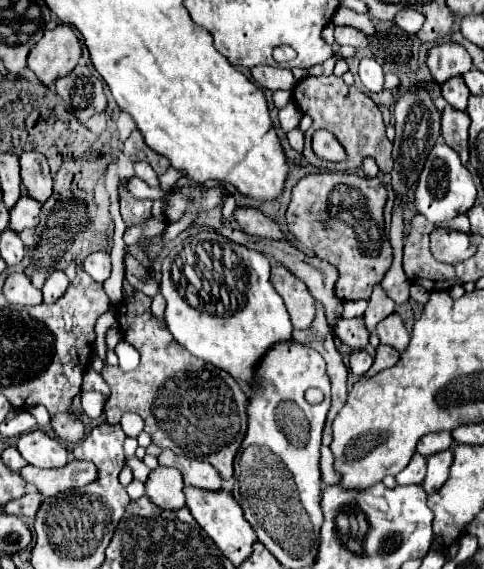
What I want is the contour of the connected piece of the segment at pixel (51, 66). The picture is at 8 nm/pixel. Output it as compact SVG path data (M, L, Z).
M69 26L45 30L43 38L31 48L27 68L35 72L41 84L51 86L57 78L67 76L79 62L81 44Z

